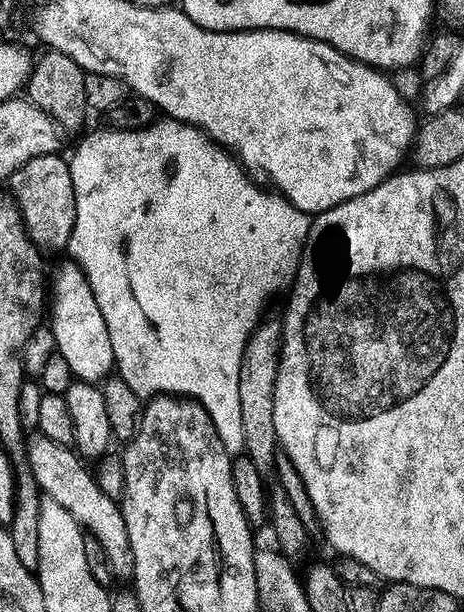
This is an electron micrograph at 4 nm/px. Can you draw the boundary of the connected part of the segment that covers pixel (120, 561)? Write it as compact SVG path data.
M38 437L36 441L34 446L32 443L28 447L27 453L29 467L42 495L63 504L63 508L67 508L67 512L75 516L78 524L96 537L103 546L113 574L118 579L128 579L133 573L133 553L127 536L127 524L123 524L118 500L100 490L96 477L87 468L89 466L68 445L42 437Z

